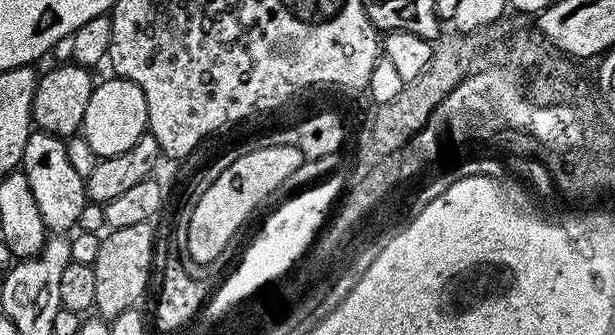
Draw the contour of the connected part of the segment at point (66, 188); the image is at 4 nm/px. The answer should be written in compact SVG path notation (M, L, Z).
M32 130L29 141L25 141L21 170L29 181L29 187L33 189L37 209L41 209L41 217L45 221L48 232L70 232L78 224L82 210L85 209L89 200L85 179L77 173L76 169L73 169L73 164L69 161L66 142L60 136L48 131Z

